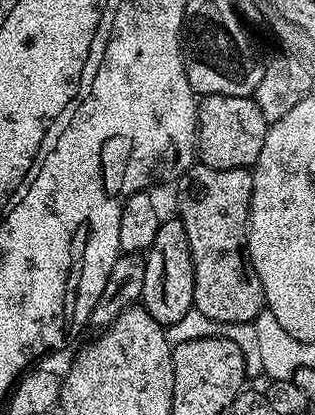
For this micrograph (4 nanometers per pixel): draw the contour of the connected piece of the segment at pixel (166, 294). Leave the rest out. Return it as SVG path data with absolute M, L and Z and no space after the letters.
M166 216L161 222L159 231L155 231L155 239L144 254L145 274L143 275L143 291L140 304L152 317L163 326L179 323L183 315L193 308L193 292L195 291L195 275L191 247L187 243L187 227L183 227L180 216Z

